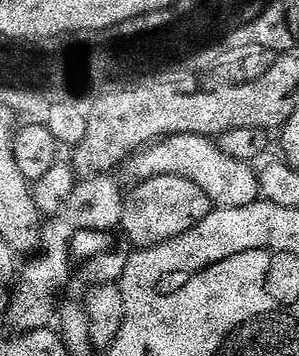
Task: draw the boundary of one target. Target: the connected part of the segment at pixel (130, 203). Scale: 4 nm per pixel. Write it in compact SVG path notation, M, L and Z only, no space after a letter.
M155 175L146 181L136 182L132 188L130 193L128 190L121 206L119 229L120 232L125 232L126 239L137 249L150 249L156 245L167 243L179 235L187 235L187 231L191 231L191 227L203 223L203 219L207 219L207 215L212 213L215 208L211 199L207 199L203 187L191 183L191 179L183 179L179 175Z

